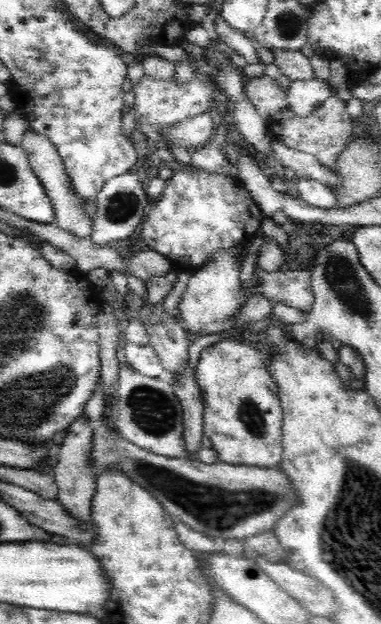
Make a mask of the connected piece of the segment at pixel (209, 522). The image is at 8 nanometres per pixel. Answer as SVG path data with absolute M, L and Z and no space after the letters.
M101 416L101 419L92 422L93 447L91 447L91 462L97 473L105 468L119 468L127 474L131 480L141 487L149 490L155 499L163 506L163 509L176 521L182 521L199 533L207 535L214 540L224 540L225 538L235 538L244 540L252 535L271 530L275 523L283 517L285 511L291 509L298 503L298 497L291 486L291 480L283 473L279 467L263 468L255 466L231 465L225 462L205 463L184 455L182 457L171 458L165 455L157 455L145 449L137 447L127 441L118 429L114 429L117 424L112 423L110 417Z

